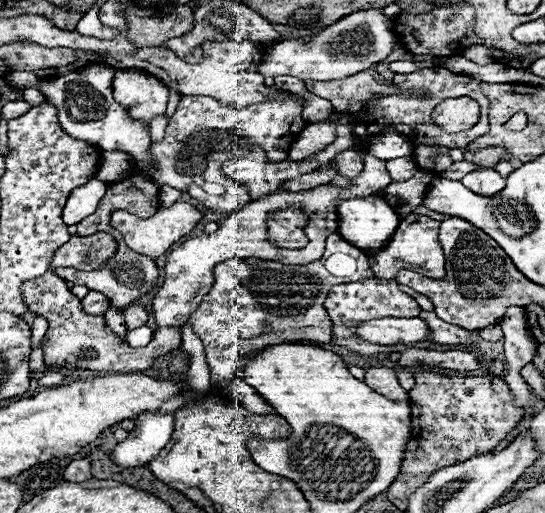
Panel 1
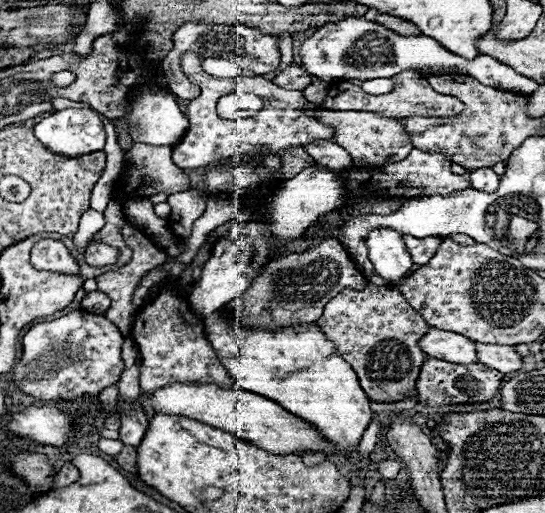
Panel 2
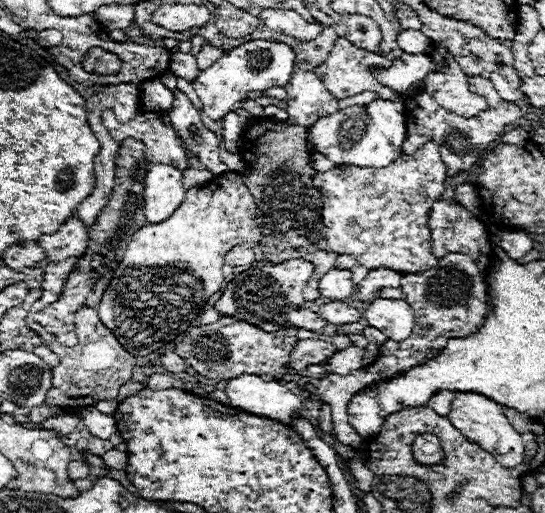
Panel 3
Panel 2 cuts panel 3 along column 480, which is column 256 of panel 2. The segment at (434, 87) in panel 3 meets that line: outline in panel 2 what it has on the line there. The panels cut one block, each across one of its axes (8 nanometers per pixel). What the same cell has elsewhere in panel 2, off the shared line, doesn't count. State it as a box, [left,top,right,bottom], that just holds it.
[218,92,264,120]

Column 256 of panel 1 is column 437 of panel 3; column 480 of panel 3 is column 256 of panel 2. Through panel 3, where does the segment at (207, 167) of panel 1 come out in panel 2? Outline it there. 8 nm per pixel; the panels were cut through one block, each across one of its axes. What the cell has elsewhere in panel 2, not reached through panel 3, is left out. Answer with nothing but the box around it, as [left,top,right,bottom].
[172,52,334,170]

